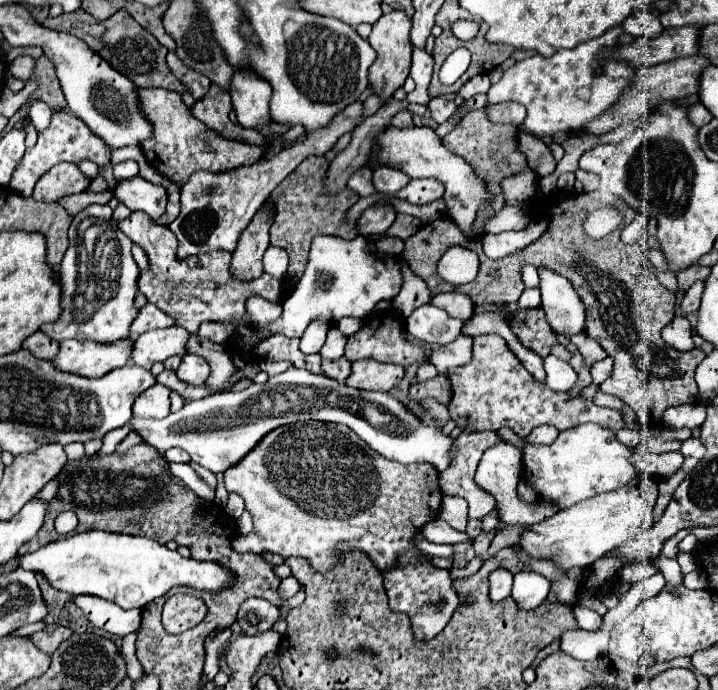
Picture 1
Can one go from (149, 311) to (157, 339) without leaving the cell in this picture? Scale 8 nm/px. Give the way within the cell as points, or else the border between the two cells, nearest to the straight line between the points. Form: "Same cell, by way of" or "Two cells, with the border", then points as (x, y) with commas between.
Two cells, with the border (133, 340), (135, 340), (137, 337), (140, 337), (143, 333), (146, 332), (155, 329), (171, 328), (175, 326)

